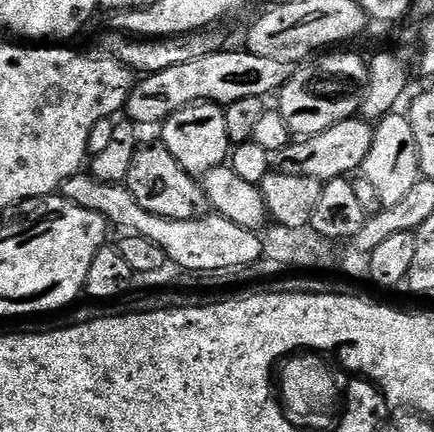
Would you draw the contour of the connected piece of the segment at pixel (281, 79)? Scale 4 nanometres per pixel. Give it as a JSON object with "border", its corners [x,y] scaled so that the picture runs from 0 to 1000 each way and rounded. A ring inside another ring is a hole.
{"border":[[[514,113],[493,127],[461,132],[461,141],[433,141],[433,150],[396,150],[378,169],[339,174],[311,190],[286,257],[297,282],[311,289],[355,285],[371,289],[396,262],[438,248],[445,238],[500,238],[518,243],[562,234],[562,225],[629,222],[650,208],[673,171],[671,148],[654,141],[627,141],[620,132],[590,132],[565,113],[528,118]]]}

